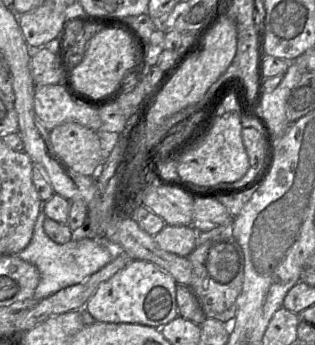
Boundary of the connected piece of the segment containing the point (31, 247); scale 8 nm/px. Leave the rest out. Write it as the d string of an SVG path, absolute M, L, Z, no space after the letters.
M42 205L35 221L33 235L29 244L16 255L18 258L33 264L38 269L40 279L33 294L33 298L37 301L68 286L84 281L107 265L115 255L113 247L100 240L99 237L90 235L74 237L65 244L55 243L44 231L43 222L45 218Z

